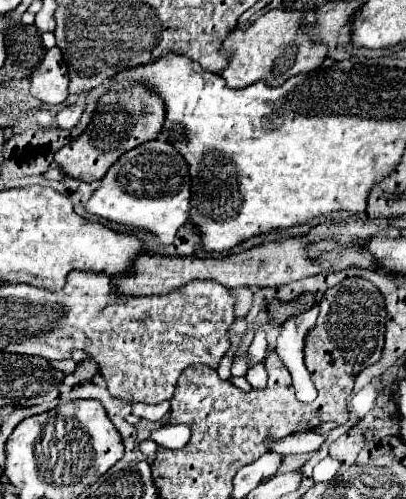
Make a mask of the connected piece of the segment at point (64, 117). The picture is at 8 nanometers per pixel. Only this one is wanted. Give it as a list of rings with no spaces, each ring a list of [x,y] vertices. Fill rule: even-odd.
[[[77,105],[63,107],[63,109],[55,115],[57,127],[59,127],[59,129],[73,129],[73,125],[77,125],[77,121],[81,119],[81,113],[83,113],[83,107],[77,107]]]

